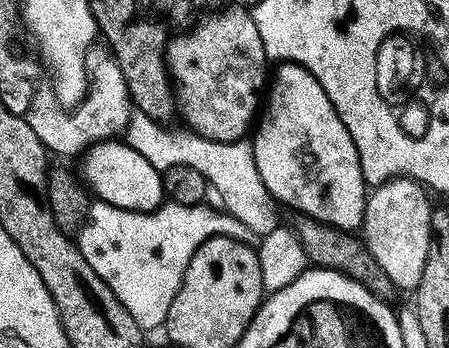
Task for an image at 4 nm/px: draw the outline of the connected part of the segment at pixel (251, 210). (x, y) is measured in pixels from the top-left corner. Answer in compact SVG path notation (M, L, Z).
M133 111L128 120L124 140L128 146L141 153L161 174L170 167L186 164L195 168L207 179L211 189L221 195L223 209L227 215L238 220L257 237L264 237L278 228L277 207L272 203L271 194L261 184L257 165L254 164L252 145L245 139L232 142L211 141L193 133L187 128L168 130L165 125L140 111Z

